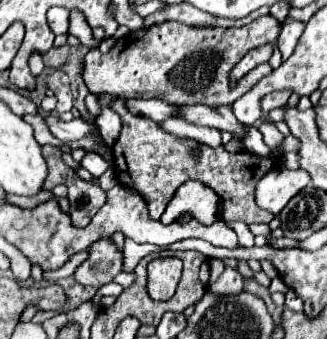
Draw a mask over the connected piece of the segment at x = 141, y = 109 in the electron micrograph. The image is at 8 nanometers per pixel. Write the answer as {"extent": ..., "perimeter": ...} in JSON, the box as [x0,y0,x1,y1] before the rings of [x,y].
{"extent":[125,98,175,122],"perimeter":[[[127,98],[125,100],[125,106],[129,112],[133,114],[141,114],[141,116],[147,116],[155,122],[159,120],[165,120],[169,116],[175,116],[175,106],[173,104],[167,104],[163,100],[141,100],[141,98]]]}

